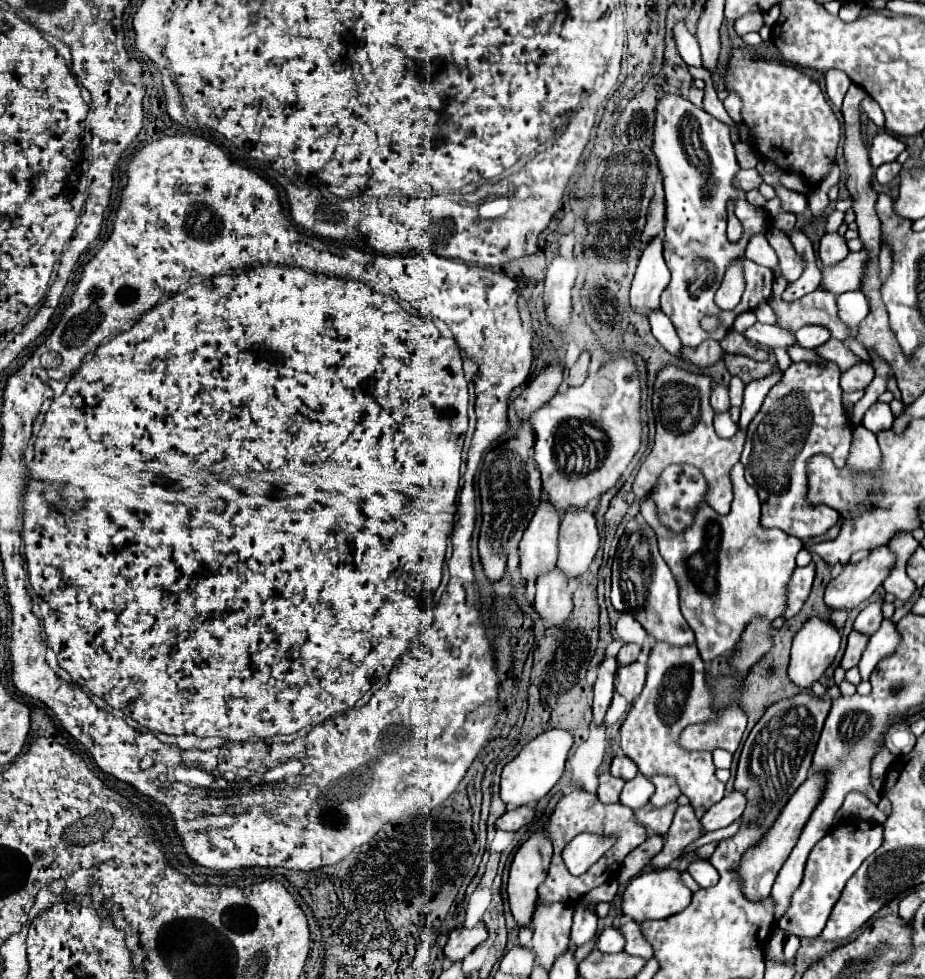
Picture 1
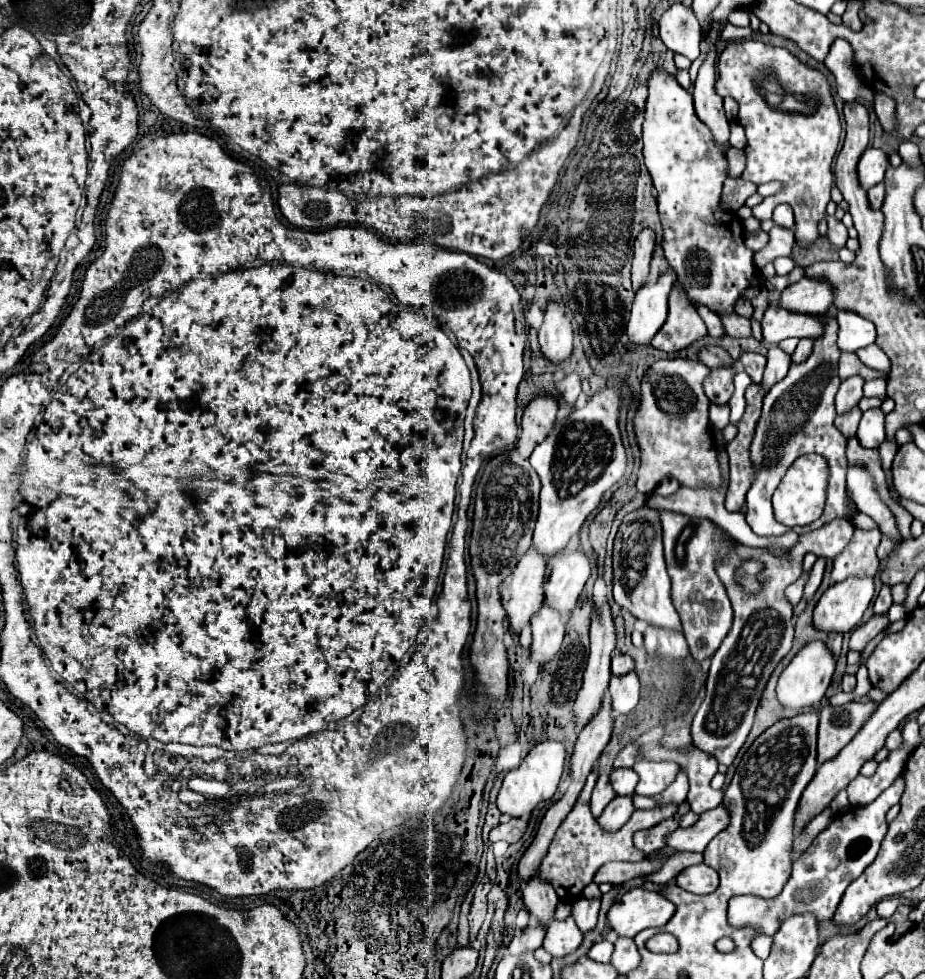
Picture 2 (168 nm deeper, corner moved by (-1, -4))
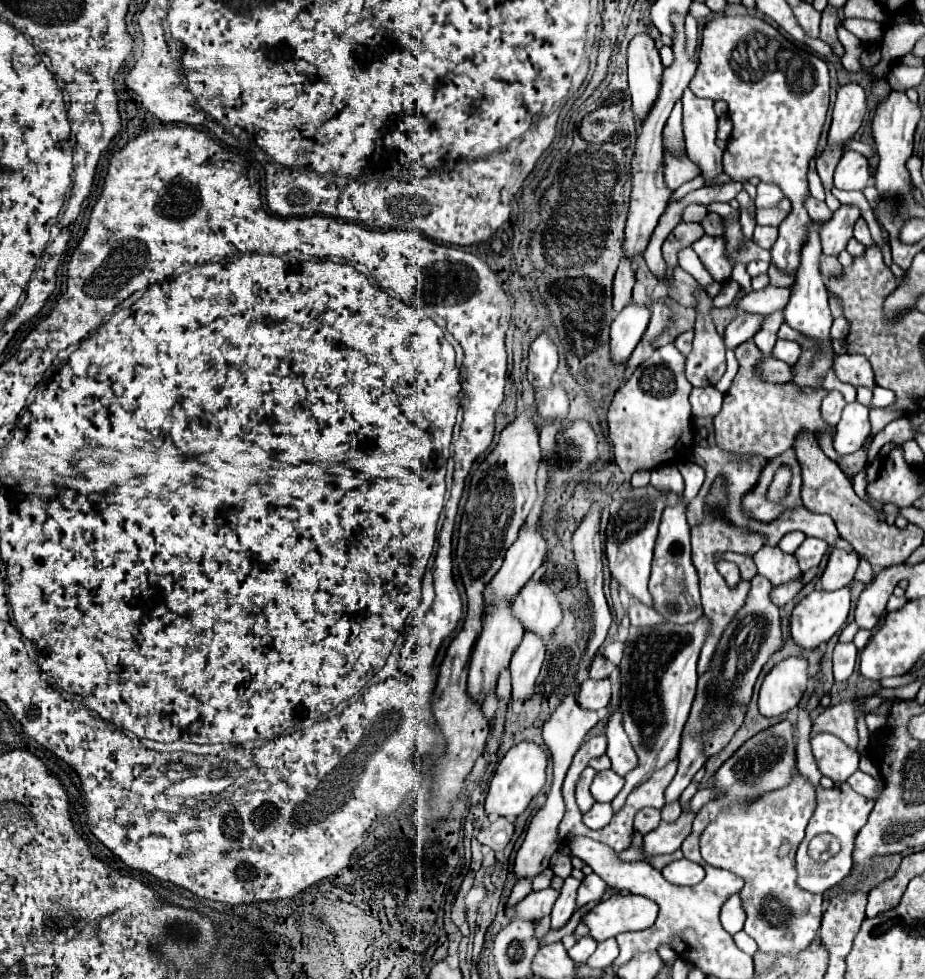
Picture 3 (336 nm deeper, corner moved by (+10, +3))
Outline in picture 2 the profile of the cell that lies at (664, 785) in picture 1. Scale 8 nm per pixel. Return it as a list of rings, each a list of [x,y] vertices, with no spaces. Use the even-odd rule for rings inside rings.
[[[637,761],[633,765],[633,771],[639,775],[639,783],[635,793],[637,795],[659,795],[661,791],[665,791],[665,787],[669,787],[669,783],[673,783],[673,779],[677,777],[679,765],[677,763],[669,763],[669,761]]]

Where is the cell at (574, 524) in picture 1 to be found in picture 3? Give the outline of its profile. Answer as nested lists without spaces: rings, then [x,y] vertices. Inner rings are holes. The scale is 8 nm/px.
[[[534,578],[514,600],[512,616],[526,632],[538,632],[542,640],[548,640],[562,620],[562,608],[554,592],[542,580]]]

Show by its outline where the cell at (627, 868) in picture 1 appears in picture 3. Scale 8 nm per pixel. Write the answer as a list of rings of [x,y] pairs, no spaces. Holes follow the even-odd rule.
[[[644,808],[636,814],[636,820],[634,820],[634,828],[644,836],[648,834],[650,830],[654,830],[656,826],[660,824],[660,810],[656,808]]]

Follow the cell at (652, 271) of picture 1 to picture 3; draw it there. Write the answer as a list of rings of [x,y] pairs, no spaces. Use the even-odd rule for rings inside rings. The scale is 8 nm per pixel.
[[[628,304],[610,326],[610,360],[614,364],[624,364],[638,342],[650,320],[650,310],[646,306]]]

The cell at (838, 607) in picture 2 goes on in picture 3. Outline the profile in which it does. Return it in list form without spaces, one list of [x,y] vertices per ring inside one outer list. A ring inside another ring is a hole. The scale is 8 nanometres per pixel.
[[[840,588],[840,590],[834,590],[834,592],[814,590],[804,600],[800,600],[796,604],[796,608],[792,610],[792,618],[790,618],[790,634],[792,634],[792,640],[800,648],[814,650],[822,642],[828,642],[846,624],[848,612],[850,612],[850,590],[848,588]]]

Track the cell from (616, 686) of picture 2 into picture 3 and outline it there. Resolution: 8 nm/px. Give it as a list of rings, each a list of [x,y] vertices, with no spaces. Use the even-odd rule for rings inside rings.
[[[584,680],[578,692],[578,704],[586,710],[602,710],[612,698],[610,680]]]

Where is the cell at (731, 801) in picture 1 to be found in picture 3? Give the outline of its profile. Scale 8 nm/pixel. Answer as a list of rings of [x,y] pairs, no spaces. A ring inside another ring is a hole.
[[[682,814],[674,824],[662,822],[656,830],[648,832],[644,836],[644,856],[652,858],[660,854],[672,854],[674,850],[678,850],[692,830],[692,820],[694,814]]]

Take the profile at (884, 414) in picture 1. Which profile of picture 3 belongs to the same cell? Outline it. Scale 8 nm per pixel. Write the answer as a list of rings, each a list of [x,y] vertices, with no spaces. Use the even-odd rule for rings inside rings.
[[[852,402],[846,404],[842,410],[842,418],[836,424],[836,436],[834,436],[834,450],[838,454],[852,454],[860,450],[860,446],[870,436],[870,420],[868,420],[868,408]]]

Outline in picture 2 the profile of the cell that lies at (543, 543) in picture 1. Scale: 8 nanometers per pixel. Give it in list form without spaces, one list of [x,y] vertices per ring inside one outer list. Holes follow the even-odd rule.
[[[529,547],[501,585],[501,603],[507,613],[507,623],[515,633],[523,629],[543,603],[545,571],[547,559],[535,547]]]

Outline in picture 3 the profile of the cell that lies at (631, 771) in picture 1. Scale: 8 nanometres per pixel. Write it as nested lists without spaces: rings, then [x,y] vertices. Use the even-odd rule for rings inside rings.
[[[604,770],[594,776],[590,792],[596,802],[612,802],[616,798],[616,794],[622,790],[622,786],[624,786],[622,776],[618,776],[612,770]]]

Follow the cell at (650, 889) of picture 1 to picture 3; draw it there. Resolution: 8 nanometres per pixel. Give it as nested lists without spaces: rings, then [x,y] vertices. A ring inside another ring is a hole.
[[[614,894],[608,900],[602,900],[586,916],[584,924],[590,928],[590,936],[596,942],[614,938],[622,932],[650,928],[656,920],[658,906],[656,902],[642,896],[620,896]]]

